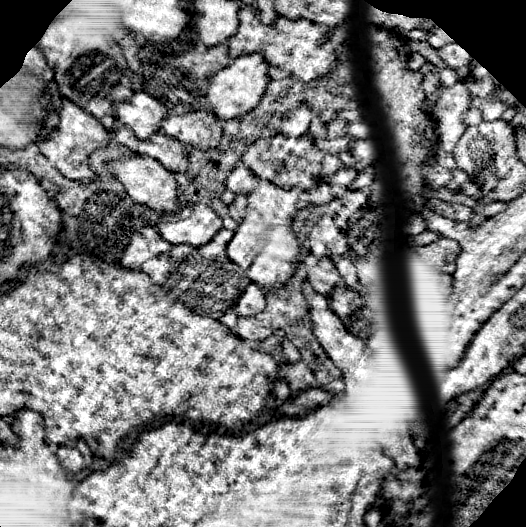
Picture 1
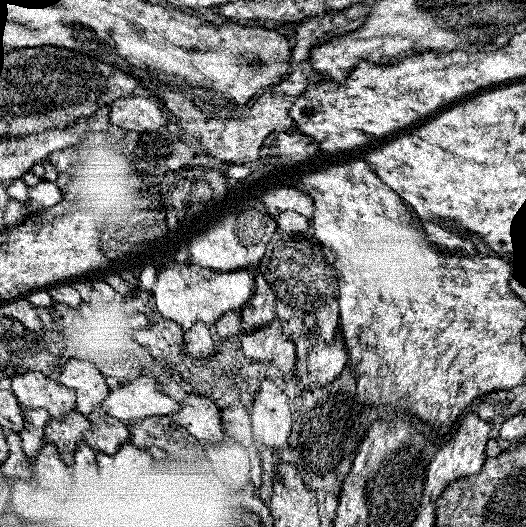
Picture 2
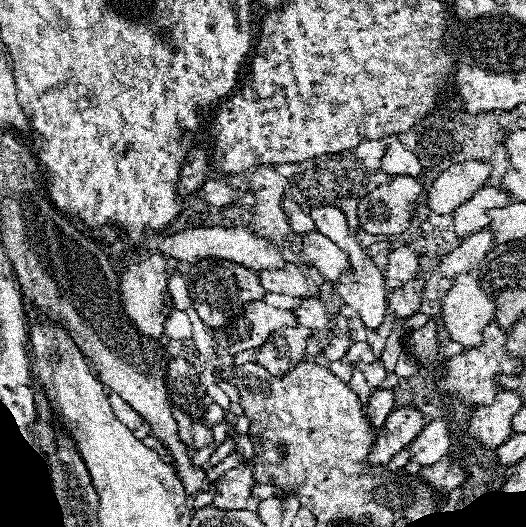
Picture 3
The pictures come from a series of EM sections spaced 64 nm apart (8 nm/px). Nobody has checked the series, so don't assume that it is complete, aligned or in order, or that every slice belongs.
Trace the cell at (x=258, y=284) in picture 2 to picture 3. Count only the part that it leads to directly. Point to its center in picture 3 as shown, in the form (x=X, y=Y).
(x=350, y=205)

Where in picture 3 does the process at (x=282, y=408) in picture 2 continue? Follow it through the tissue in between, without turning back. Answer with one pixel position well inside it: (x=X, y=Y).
(x=455, y=185)

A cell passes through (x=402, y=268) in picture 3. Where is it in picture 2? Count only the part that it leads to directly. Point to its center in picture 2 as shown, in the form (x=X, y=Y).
(x=198, y=343)

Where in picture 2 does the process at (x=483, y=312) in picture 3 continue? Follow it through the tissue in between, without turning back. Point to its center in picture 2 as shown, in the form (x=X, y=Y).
(x=141, y=397)

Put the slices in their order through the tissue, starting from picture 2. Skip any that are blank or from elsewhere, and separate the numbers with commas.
2, 1, 3

